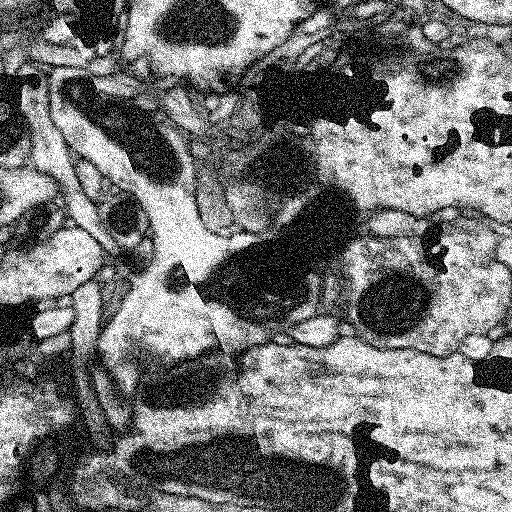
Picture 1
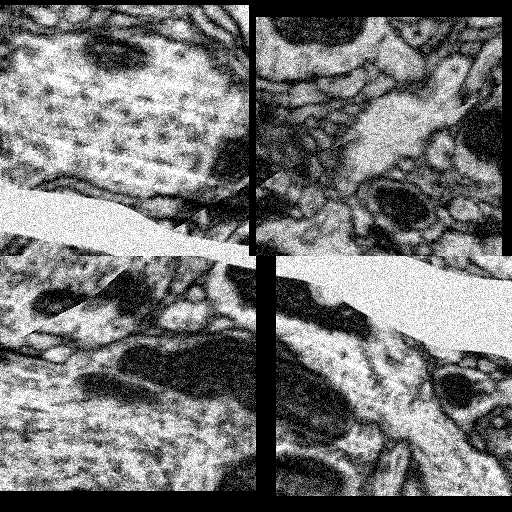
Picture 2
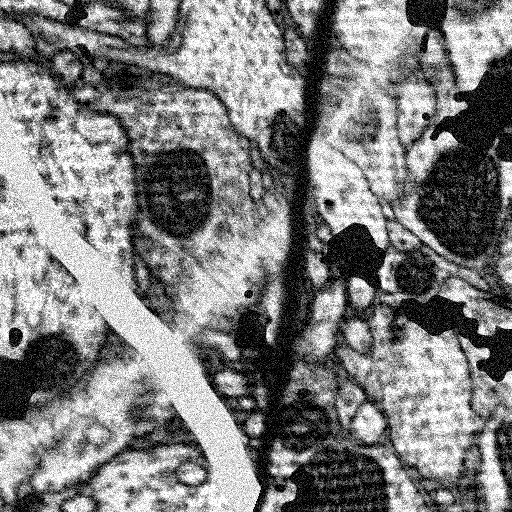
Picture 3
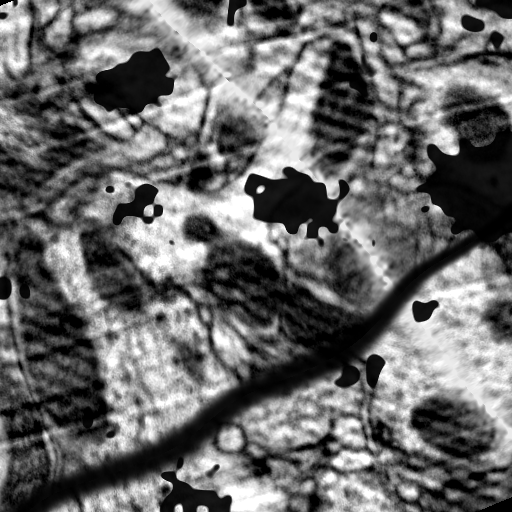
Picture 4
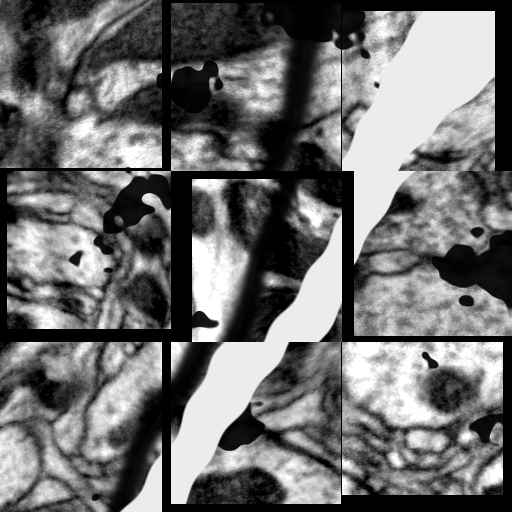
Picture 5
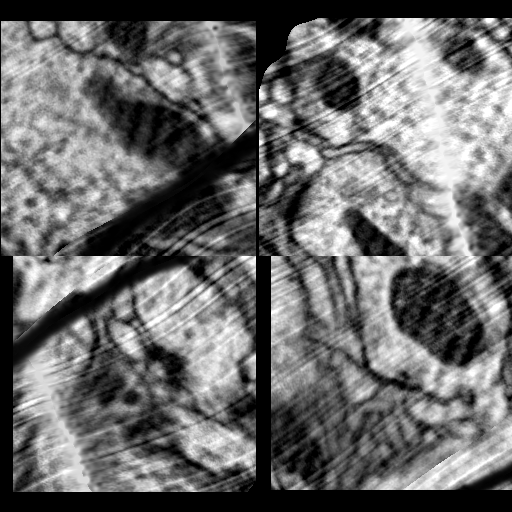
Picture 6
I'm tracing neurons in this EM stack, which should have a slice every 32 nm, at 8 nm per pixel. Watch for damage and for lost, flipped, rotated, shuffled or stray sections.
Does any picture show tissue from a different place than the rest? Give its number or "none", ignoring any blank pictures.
3

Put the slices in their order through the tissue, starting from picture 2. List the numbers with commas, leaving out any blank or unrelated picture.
2, 6, 5, 4, 1

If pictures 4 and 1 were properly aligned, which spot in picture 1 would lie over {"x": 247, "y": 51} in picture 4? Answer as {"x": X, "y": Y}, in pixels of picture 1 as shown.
{"x": 38, "y": 177}

